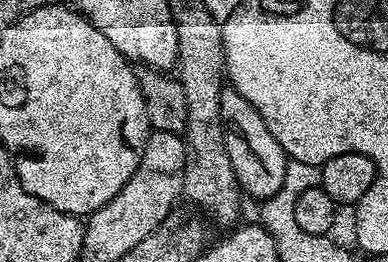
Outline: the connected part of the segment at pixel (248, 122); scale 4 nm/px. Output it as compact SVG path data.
M226 87L222 91L222 127L224 128L224 138L226 139L226 155L230 155L230 167L234 167L236 183L245 194L248 193L255 199L263 199L274 195L278 187L282 187L282 179L286 179L286 167L290 160L283 147L270 135L270 127L250 107L247 99L242 99L238 91L231 87Z

